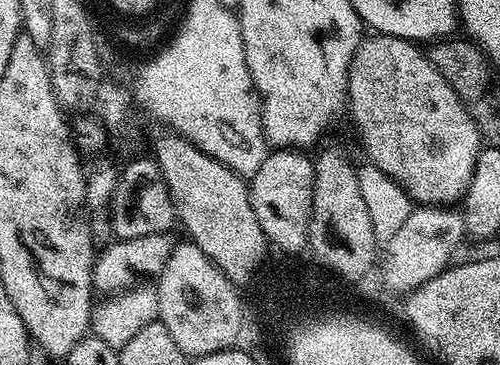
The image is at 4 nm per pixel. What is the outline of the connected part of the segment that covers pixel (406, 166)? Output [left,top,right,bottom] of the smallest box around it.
[346,33,482,207]

